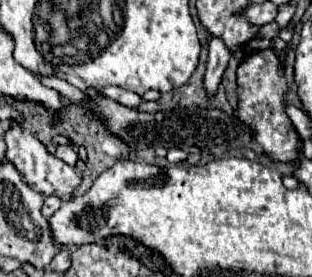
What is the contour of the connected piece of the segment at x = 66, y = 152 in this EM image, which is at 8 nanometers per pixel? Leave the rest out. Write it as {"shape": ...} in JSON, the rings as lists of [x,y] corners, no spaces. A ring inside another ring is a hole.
{"shape":[[[58,146],[54,152],[60,160],[64,160],[68,166],[76,166],[78,162],[78,154],[72,150],[72,146]]]}

